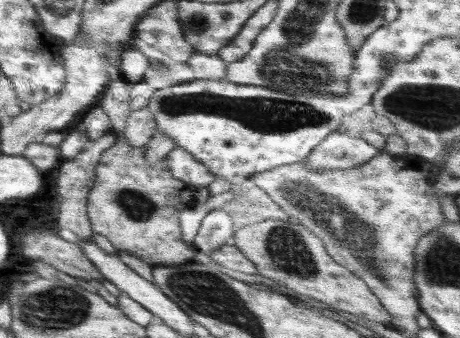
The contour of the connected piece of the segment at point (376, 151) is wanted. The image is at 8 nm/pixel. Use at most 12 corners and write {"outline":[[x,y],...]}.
{"outline":[[330,133],[303,159],[349,169],[386,153],[360,136]]}

